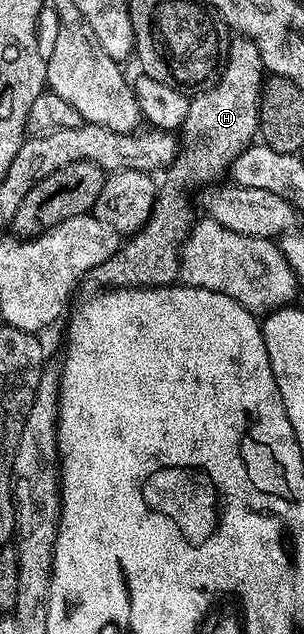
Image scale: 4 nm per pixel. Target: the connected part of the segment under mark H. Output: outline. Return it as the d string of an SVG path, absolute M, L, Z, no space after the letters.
M234 36L234 39L229 39L228 45L224 50L224 65L219 73L218 78L214 82L213 86L207 88L207 90L197 91L190 98L190 107L188 108L187 119L184 120L181 133L186 133L186 139L183 137L180 142L180 149L178 151L177 156L174 157L174 163L168 168L168 175L170 174L170 182L174 186L166 186L161 187L160 193L155 197L154 200L154 210L150 214L150 218L147 220L145 226L142 227L141 230L138 231L137 234L131 234L129 237L125 239L126 242L123 244L115 245L114 250L111 254L107 254L106 259L98 265L95 270L91 270L88 278L89 281L95 282L95 287L98 288L117 288L119 286L173 286L175 283L179 281L180 275L178 272L178 268L180 266L180 248L186 243L187 238L190 237L190 231L194 228L194 223L196 221L196 215L194 215L194 210L190 207L190 202L186 199L186 189L189 186L202 186L201 188L209 187L211 184L217 183L219 181L218 178L221 174L225 175L227 171L229 171L231 164L236 160L236 156L240 156L243 150L246 149L247 146L251 145L255 141L256 135L259 133L260 127L258 124L258 106L262 103L262 91L264 89L264 77L262 78L262 74L264 75L264 67L262 65L262 60L260 58L260 48L256 48L256 44L252 40L248 40L247 38L241 36Z

